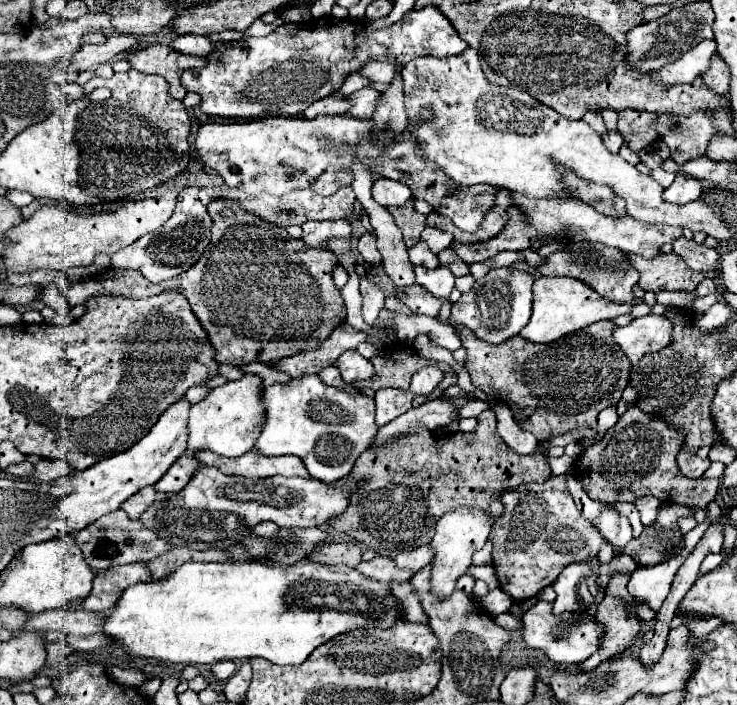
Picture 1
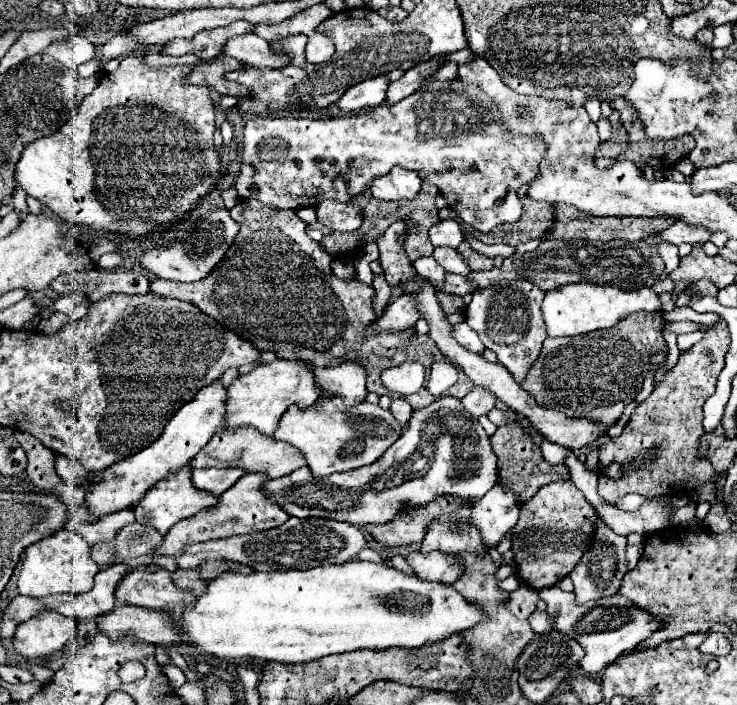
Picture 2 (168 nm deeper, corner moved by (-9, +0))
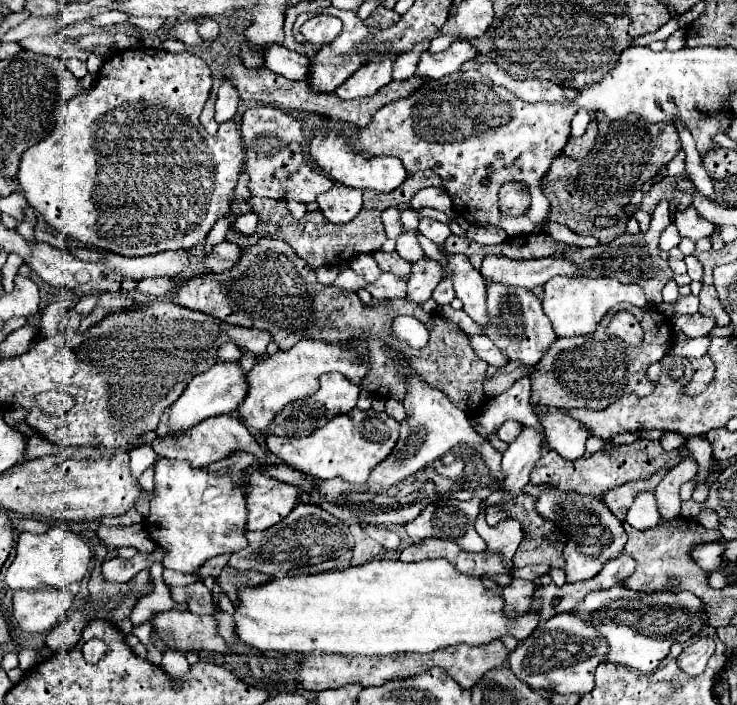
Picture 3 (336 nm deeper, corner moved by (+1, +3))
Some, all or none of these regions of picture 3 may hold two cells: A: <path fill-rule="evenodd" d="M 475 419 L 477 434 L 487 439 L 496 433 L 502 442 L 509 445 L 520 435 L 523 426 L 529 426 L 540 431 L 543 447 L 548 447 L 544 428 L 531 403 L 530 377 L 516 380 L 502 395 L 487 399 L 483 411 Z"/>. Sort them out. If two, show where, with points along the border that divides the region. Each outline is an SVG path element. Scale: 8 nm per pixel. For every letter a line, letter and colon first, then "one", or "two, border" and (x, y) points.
A: two, border (523, 425), (515, 419), (507, 419), (496, 432)

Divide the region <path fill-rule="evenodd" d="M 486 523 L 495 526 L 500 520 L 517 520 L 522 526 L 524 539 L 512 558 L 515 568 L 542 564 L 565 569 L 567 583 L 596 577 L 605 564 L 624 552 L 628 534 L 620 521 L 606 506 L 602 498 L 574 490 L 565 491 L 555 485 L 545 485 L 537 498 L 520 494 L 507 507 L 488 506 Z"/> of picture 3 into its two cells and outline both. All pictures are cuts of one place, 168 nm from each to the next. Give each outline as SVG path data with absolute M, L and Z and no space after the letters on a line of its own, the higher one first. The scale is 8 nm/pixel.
M545 485L544 492L536 498L535 510L537 515L550 520L567 537L563 550L567 583L596 577L608 561L624 552L628 534L624 531L623 522L614 516L602 498Z
M524 493L514 497L507 507L501 507L499 505L488 506L485 511L486 523L490 526L495 526L500 520L514 518L522 526L524 539L516 549L516 553L514 553L512 567L522 568L542 564L550 567L550 569L565 569L563 550L564 545L567 545L567 537L550 520L546 520L544 517L537 515L535 502L536 498L534 496Z

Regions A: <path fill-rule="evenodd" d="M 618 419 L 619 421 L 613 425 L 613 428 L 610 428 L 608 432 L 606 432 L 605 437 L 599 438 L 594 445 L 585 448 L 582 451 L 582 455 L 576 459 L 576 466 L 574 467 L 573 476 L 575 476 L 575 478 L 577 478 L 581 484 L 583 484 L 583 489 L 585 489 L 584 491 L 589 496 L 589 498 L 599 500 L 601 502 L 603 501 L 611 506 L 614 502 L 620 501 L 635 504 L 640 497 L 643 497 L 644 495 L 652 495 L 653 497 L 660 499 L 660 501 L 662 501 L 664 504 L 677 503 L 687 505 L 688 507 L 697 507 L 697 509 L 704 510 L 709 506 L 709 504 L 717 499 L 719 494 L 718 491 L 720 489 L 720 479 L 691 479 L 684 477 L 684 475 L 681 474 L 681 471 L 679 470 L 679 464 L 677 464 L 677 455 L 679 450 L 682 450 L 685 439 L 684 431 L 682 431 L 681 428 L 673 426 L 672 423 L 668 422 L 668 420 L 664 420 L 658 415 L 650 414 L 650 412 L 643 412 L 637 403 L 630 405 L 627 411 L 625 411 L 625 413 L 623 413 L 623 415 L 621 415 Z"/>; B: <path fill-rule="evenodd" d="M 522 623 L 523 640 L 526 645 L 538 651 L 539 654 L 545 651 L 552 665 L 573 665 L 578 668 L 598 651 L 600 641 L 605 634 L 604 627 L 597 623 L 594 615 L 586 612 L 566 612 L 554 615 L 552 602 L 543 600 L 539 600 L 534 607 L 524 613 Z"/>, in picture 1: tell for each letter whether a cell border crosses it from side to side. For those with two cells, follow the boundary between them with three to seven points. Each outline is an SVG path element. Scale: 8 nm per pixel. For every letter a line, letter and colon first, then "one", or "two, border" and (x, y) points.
A: one
B: one

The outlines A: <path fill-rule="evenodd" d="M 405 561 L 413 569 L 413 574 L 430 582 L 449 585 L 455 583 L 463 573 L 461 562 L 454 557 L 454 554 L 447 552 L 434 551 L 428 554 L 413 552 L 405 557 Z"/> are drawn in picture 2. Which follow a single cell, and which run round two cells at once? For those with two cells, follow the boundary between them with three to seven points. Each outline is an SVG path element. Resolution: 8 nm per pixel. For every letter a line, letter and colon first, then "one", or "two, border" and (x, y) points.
A: one

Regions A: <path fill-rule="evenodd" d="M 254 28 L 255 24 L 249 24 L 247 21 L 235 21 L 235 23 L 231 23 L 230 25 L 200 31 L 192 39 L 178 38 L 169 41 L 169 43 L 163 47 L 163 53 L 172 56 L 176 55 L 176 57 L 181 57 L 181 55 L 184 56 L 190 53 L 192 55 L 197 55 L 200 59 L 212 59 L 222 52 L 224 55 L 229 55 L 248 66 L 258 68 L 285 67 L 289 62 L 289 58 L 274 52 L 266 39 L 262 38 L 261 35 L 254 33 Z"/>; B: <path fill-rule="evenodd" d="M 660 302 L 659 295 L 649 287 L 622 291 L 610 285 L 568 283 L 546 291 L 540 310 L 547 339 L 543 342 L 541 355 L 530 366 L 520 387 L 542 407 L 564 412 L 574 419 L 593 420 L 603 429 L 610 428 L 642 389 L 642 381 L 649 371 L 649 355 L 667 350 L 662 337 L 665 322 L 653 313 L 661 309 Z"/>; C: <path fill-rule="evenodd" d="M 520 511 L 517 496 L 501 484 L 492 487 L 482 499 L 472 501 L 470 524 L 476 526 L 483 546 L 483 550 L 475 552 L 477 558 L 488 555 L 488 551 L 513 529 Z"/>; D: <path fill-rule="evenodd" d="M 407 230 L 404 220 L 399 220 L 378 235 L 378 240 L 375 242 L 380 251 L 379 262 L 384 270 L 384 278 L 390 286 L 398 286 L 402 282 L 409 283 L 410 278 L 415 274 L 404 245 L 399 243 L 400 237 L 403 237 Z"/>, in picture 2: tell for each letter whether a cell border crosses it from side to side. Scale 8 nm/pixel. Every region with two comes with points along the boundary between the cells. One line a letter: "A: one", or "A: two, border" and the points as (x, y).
A: two, border (253, 32), (249, 31), (246, 34), (230, 38), (221, 47), (221, 51)
B: two, border (652, 312), (639, 310), (632, 312), (612, 326), (576, 335), (547, 338)
C: one
D: one

